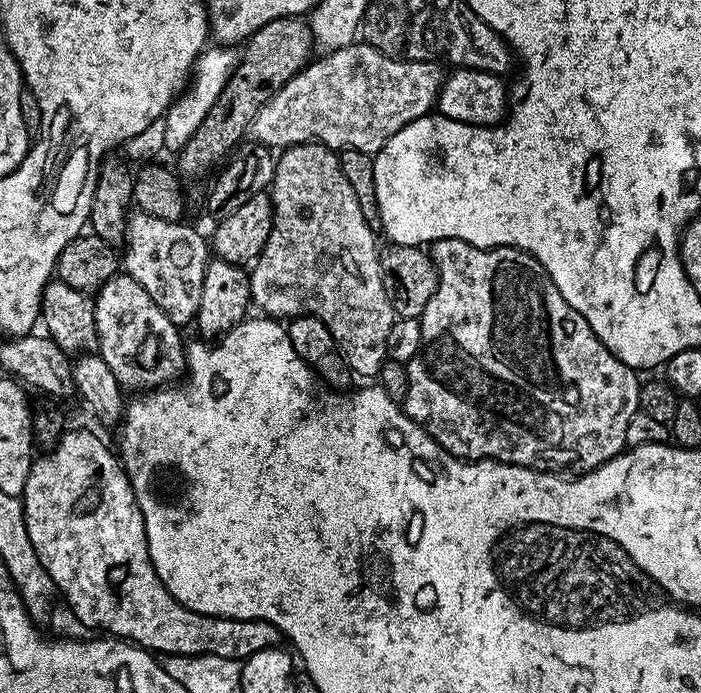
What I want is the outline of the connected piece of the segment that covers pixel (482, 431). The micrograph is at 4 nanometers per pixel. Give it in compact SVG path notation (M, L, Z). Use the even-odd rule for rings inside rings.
M437 240L431 245L430 255L436 264L438 282L434 294L426 302L418 317L422 338L420 349L408 363L408 389L402 401L404 413L423 428L452 456L462 460L500 460L503 464L517 464L523 468L552 469L557 473L583 474L600 468L607 460L625 451L628 439L626 430L630 418L640 411L640 386L642 383L637 369L628 368L613 352L606 350L602 342L590 330L586 318L562 298L558 286L546 274L546 270L528 252L520 248L479 248L461 240Z

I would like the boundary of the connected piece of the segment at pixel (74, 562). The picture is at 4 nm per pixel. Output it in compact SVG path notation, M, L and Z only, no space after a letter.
M65 431L52 452L37 455L33 459L32 468L28 471L28 477L24 483L22 503L24 505L26 534L30 534L30 542L38 554L38 562L42 562L46 574L50 574L50 578L56 583L57 593L62 597L63 603L74 610L76 617L84 623L85 629L105 628L108 631L105 633L129 641L141 648L147 648L153 654L163 654L164 656L221 656L222 658L243 662L248 659L250 654L258 654L258 650L277 647L281 643L282 633L279 628L275 628L270 622L265 620L231 620L221 616L203 616L197 612L191 612L186 606L182 606L182 602L175 600L170 594L170 590L166 590L166 586L161 582L154 570L152 559L148 553L144 519L140 513L140 507L136 505L136 495L132 493L132 482L124 470L123 463L118 459L117 453L113 452L92 432Z

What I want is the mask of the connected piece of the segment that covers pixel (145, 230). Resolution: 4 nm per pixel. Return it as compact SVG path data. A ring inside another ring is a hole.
M136 210L128 217L124 244L126 247L123 249L124 256L122 252L123 271L140 283L142 290L150 294L150 298L177 326L191 325L198 310L198 302L202 302L202 282L206 278L210 259L210 244L205 233L203 236L198 229L191 228L188 222L166 222L162 218L154 218L150 214Z

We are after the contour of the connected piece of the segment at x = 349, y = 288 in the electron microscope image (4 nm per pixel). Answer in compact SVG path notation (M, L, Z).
M310 143L296 144L292 148L285 148L279 153L276 160L276 173L270 185L272 197L272 229L270 238L266 238L266 246L256 257L250 268L250 279L252 281L251 303L261 308L263 315L268 318L295 318L302 315L317 316L330 330L337 348L340 349L344 359L348 361L348 367L352 369L357 377L372 376L379 373L380 367L384 365L388 351L386 350L386 334L390 334L390 326L398 319L396 309L392 307L392 301L386 294L386 286L382 278L382 252L376 249L376 235L372 227L362 218L362 206L358 206L358 198L354 198L354 190L350 182L346 182L346 174L342 174L339 155L333 149L327 148L325 144Z

